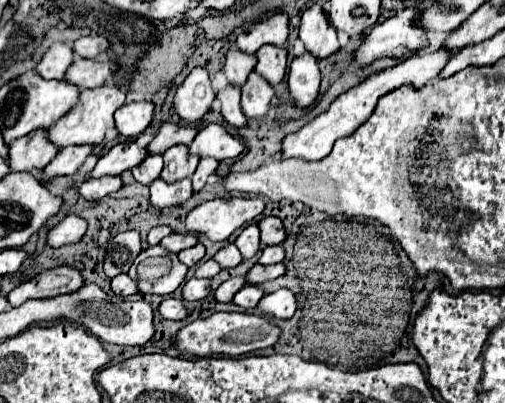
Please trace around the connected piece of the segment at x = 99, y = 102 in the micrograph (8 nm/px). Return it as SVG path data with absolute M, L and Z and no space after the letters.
M103 85L95 89L83 89L81 91L81 105L71 109L71 113L63 115L55 125L49 127L49 137L57 147L67 147L67 145L99 145L105 137L107 129L115 127L113 113L127 103L127 93L121 87L115 85Z

